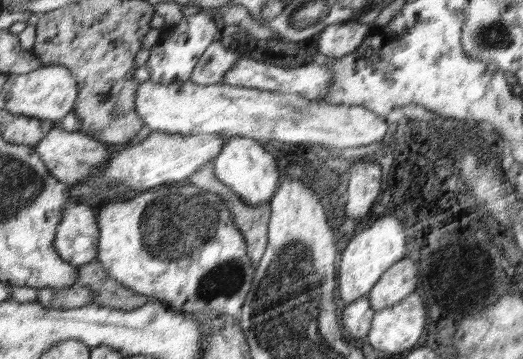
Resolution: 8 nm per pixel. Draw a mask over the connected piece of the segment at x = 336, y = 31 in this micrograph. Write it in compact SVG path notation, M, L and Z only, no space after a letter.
M348 21L329 25L321 32L317 41L319 61L337 60L351 55L362 45L373 28L367 28L361 21Z

